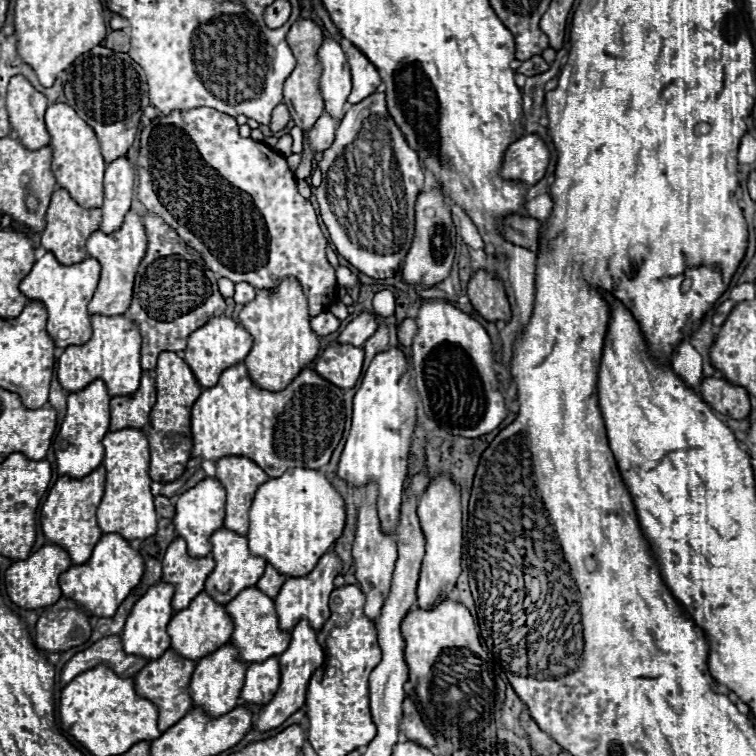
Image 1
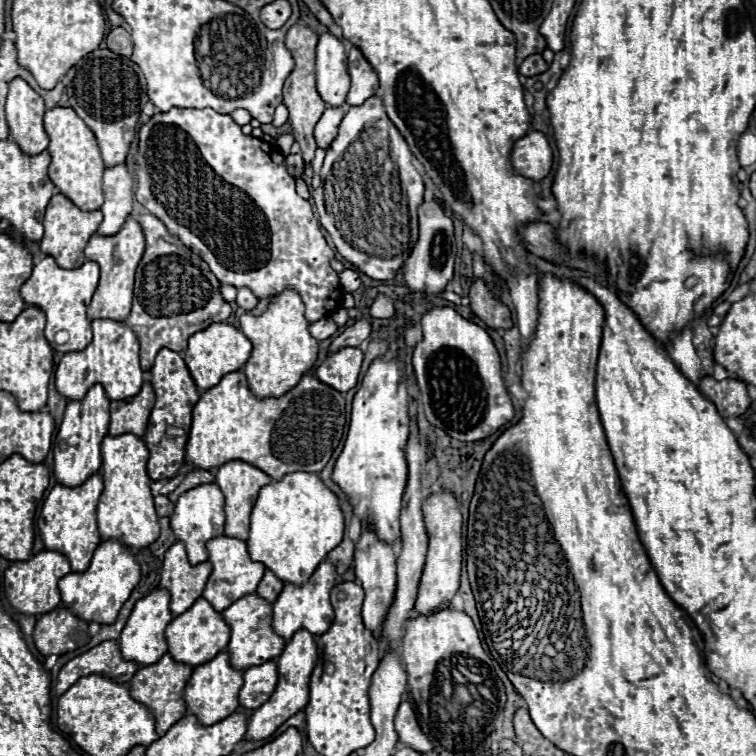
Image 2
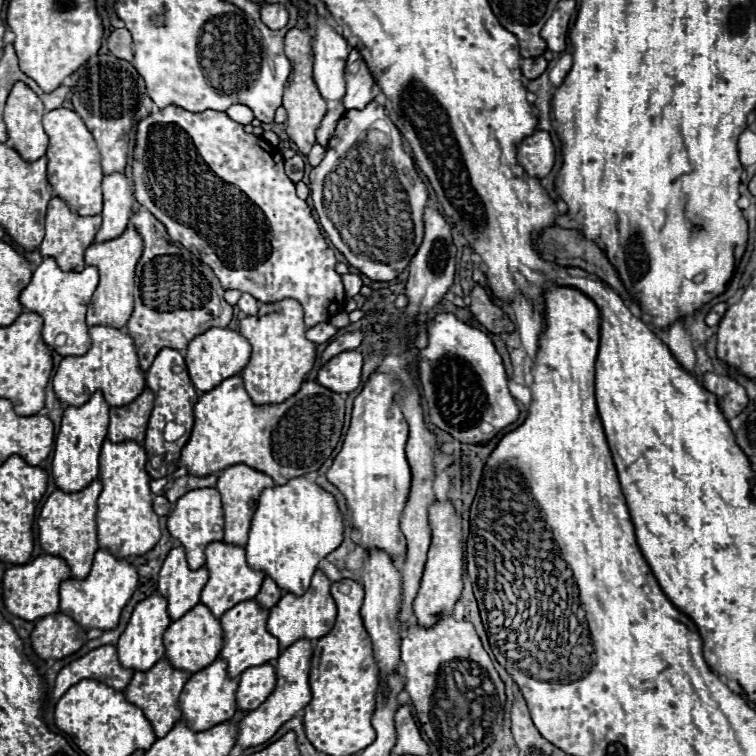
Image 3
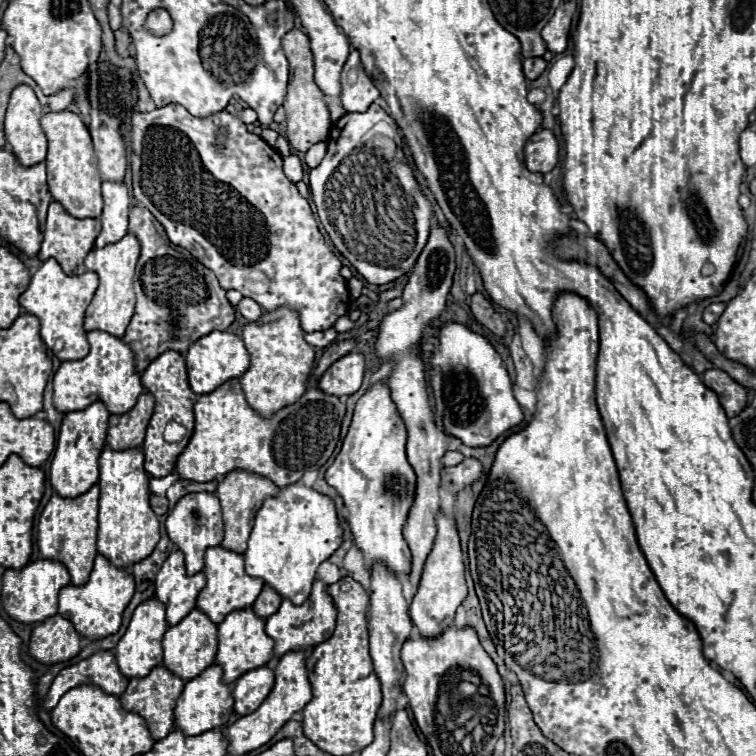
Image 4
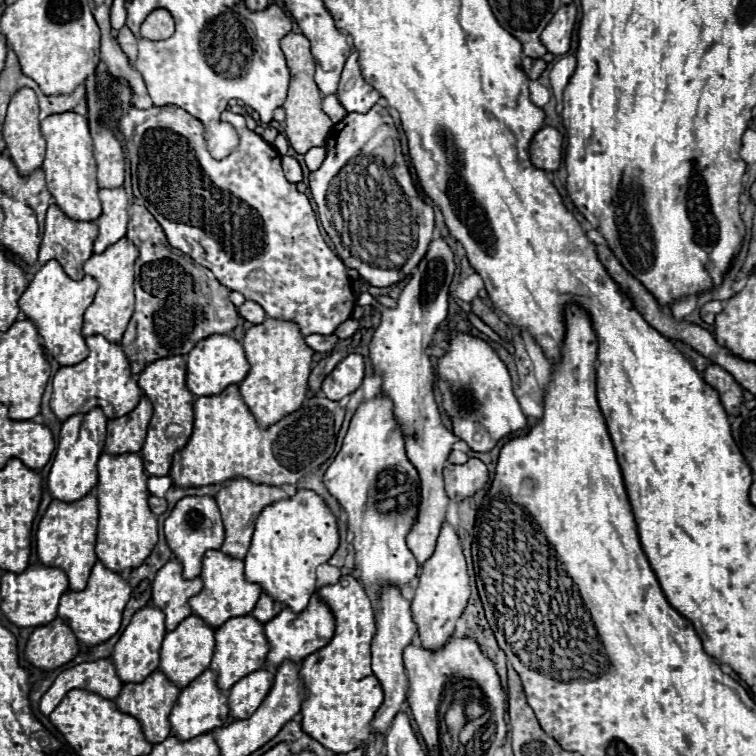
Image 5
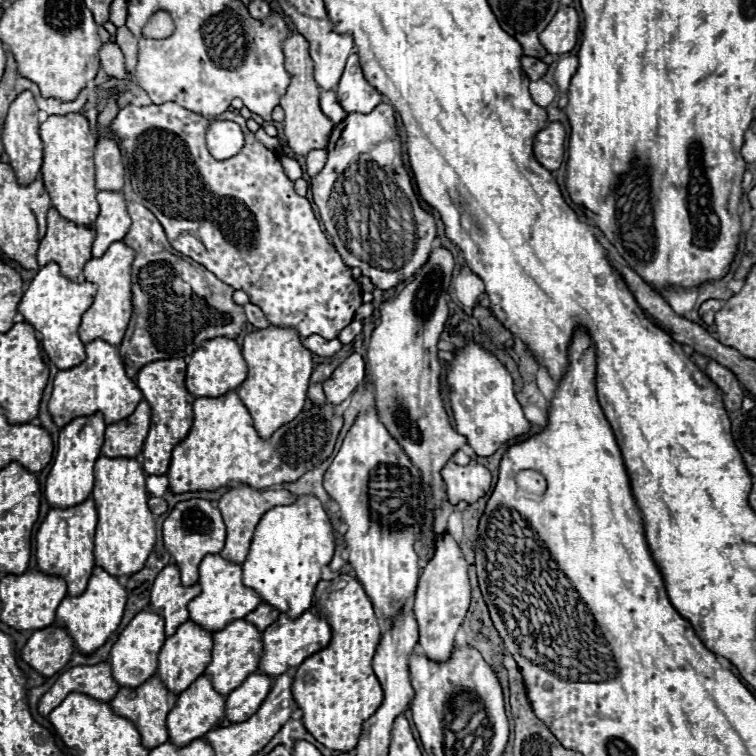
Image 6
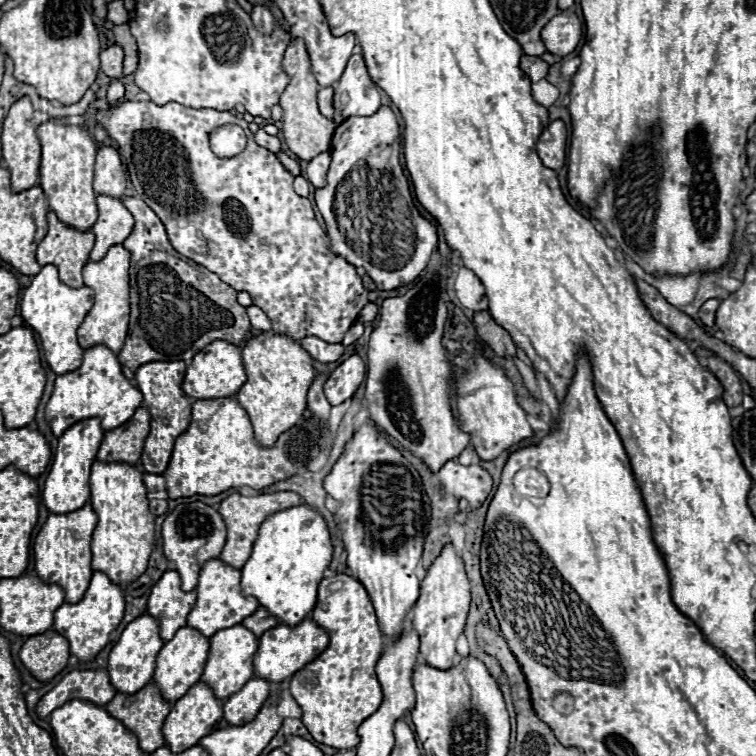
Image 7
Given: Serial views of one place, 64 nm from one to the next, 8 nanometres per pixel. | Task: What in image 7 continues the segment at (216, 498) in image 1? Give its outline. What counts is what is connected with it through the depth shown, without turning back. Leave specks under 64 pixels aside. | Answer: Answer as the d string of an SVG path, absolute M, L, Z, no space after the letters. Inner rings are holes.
M204 502L178 504L162 524L162 542L166 558L176 566L182 578L182 590L190 592L198 584L198 572L206 560L218 558L226 542L226 526L222 516Z

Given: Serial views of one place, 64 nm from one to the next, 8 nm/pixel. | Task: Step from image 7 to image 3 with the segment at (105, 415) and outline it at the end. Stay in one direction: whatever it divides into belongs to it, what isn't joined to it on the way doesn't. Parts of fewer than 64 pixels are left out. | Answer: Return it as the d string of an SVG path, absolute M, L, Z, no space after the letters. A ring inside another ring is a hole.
M92 326L90 336L92 346L84 356L66 356L60 362L52 382L58 400L68 406L82 406L96 390L102 390L110 406L126 406L146 388L144 374L138 366L134 340L124 328L112 326Z

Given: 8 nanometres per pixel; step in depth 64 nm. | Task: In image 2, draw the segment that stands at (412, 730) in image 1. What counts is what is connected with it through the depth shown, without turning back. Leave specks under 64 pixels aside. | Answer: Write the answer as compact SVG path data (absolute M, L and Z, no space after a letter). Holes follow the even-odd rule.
M402 702L400 708L398 708L398 714L396 714L396 732L400 736L400 742L412 746L414 750L430 752L434 748L432 742L428 740L428 736L422 732L410 702Z

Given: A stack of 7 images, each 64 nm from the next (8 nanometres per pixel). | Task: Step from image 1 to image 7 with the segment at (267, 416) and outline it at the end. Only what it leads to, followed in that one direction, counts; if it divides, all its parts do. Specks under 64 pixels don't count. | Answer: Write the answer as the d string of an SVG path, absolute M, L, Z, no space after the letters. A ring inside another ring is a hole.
M234 396L218 400L196 400L192 406L192 422L186 434L176 438L170 464L164 472L168 496L214 496L238 486L260 490L274 482L288 480L306 468L306 462L312 458L314 450L326 448L326 430L328 422L320 422L310 412L306 412L294 428L282 432L274 446L266 448L254 440L250 418Z

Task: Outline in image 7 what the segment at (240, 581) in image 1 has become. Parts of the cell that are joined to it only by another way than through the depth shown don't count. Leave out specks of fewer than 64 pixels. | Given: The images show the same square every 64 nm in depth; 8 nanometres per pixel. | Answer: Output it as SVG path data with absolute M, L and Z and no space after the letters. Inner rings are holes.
M218 558L208 560L202 570L200 570L200 580L198 580L198 598L194 608L188 614L188 626L200 630L204 636L212 636L218 630L226 630L230 626L240 624L246 616L254 614L258 610L258 602L252 596L244 596L240 588L240 570L224 564Z

